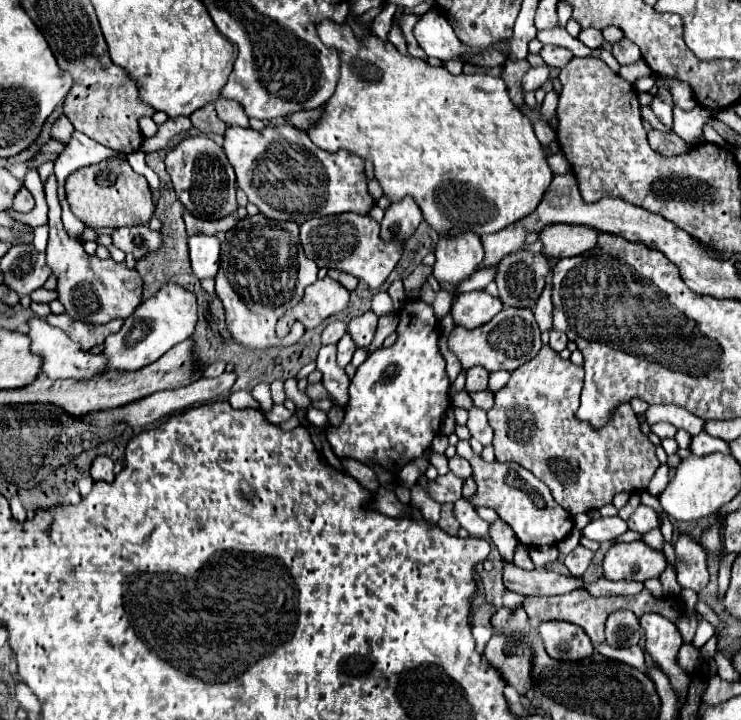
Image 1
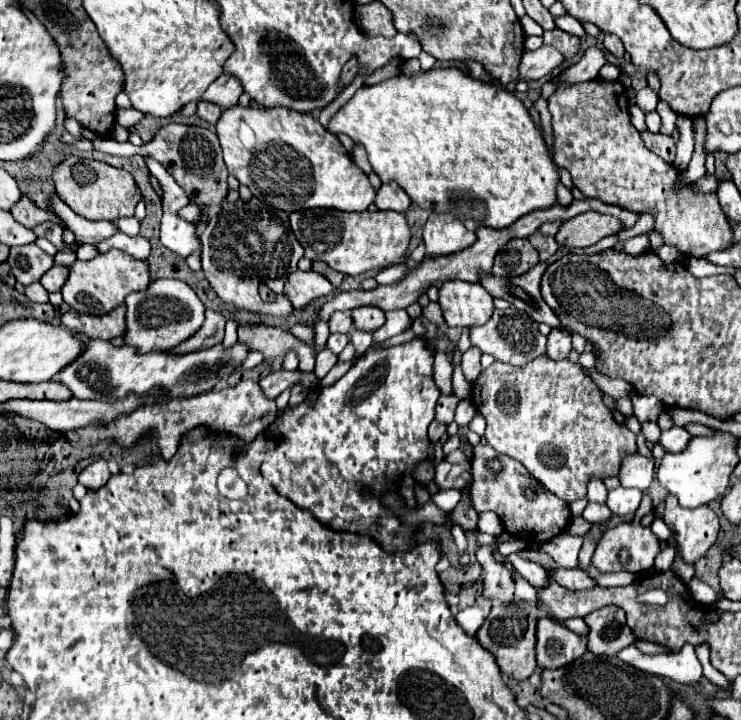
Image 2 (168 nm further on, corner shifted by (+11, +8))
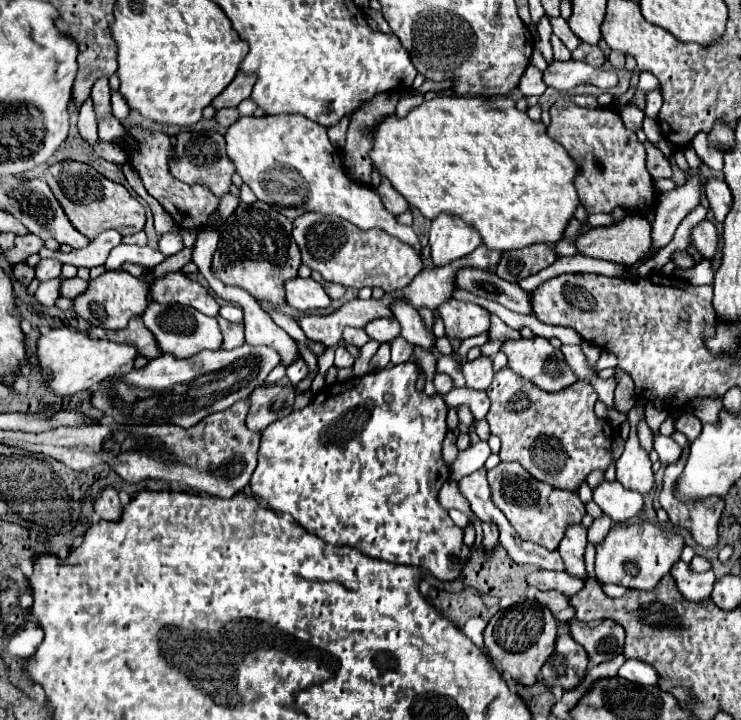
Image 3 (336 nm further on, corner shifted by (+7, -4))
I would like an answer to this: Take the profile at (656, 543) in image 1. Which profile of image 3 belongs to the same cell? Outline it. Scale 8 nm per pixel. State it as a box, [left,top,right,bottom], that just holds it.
[670,560,716,602]

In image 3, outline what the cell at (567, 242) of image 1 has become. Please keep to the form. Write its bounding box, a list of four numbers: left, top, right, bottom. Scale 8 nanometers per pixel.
[576,214,652,266]

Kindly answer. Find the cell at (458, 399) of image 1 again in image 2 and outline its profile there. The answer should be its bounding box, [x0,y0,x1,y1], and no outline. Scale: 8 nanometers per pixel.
[434,352,452,394]

